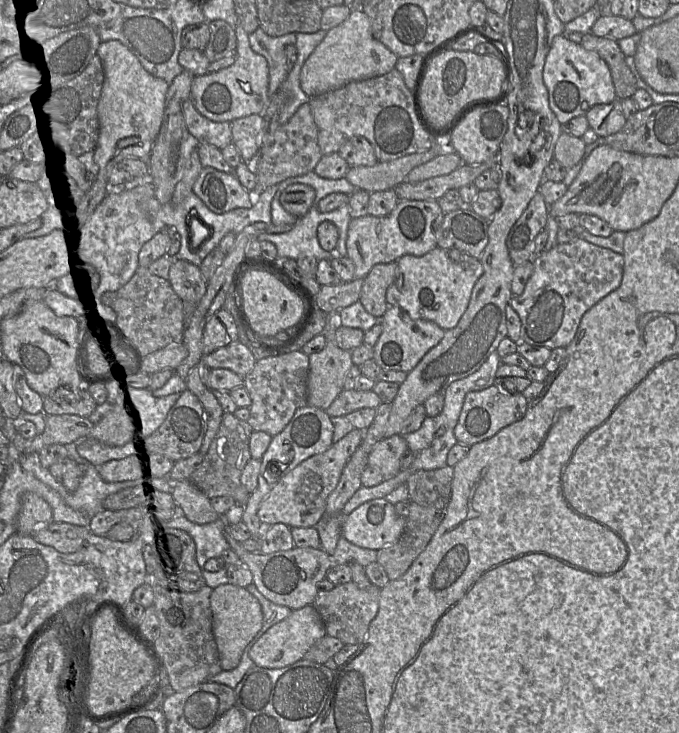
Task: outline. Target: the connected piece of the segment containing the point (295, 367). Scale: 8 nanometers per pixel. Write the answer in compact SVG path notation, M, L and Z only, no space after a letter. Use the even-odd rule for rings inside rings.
M301 350L256 361L253 370L243 379L243 387L248 391L252 401L247 422L254 431L263 431L275 436L286 427L298 409L308 405L308 372L309 355Z

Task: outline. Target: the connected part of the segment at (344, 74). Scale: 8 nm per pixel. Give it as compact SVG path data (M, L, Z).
M355 9L342 24L327 31L323 41L305 61L300 72L300 86L310 98L315 97L338 89L350 82L384 75L395 68L397 60L398 57L373 36L369 17L362 9Z

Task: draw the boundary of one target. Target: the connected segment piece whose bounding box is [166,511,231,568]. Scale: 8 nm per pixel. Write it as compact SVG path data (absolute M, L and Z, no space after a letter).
M179 511L166 525L182 526L192 532L196 540L198 560L203 568L206 568L209 559L221 557L224 551L231 549L224 536L224 529L228 525L225 515L220 515L214 522L199 524Z

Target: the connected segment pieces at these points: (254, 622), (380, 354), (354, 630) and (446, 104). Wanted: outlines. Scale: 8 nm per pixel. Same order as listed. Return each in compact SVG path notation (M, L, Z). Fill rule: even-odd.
M231 583L212 589L210 596L212 631L217 644L221 668L230 671L236 668L248 644L263 626L263 612L259 601L246 589Z
M389 306L379 320L383 331L373 346L373 360L385 370L409 373L445 335L445 331L436 323L424 319L413 319L395 306Z
M349 582L329 591L319 591L312 606L320 615L327 635L339 639L344 645L360 645L366 639L369 626L378 613L380 591L375 585L361 589Z
M449 50L430 61L421 86L420 101L427 121L433 127L442 127L452 121L473 102L505 94L509 88L506 64L490 55Z

